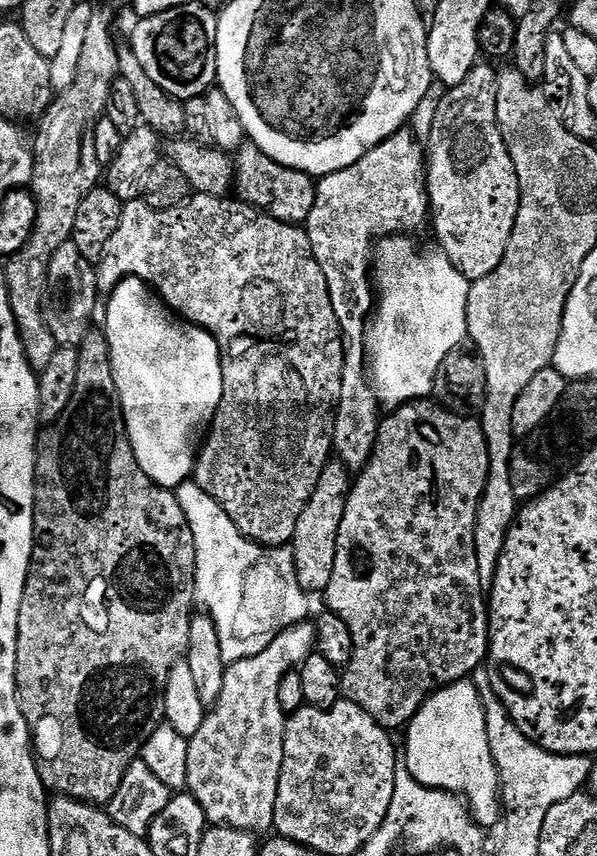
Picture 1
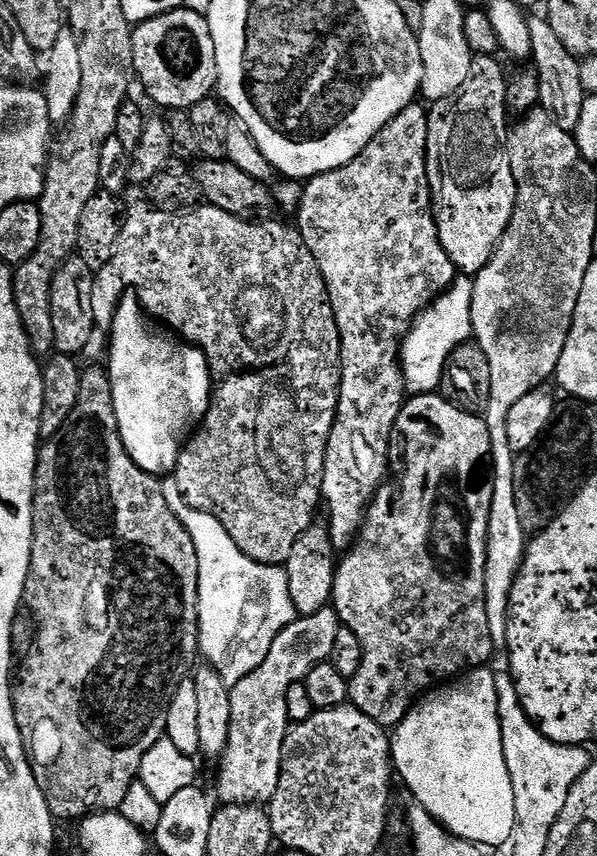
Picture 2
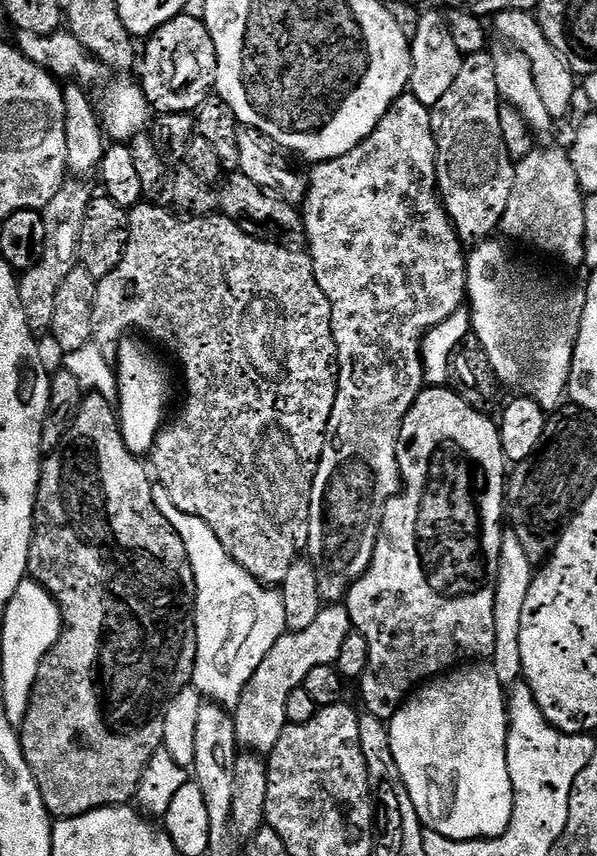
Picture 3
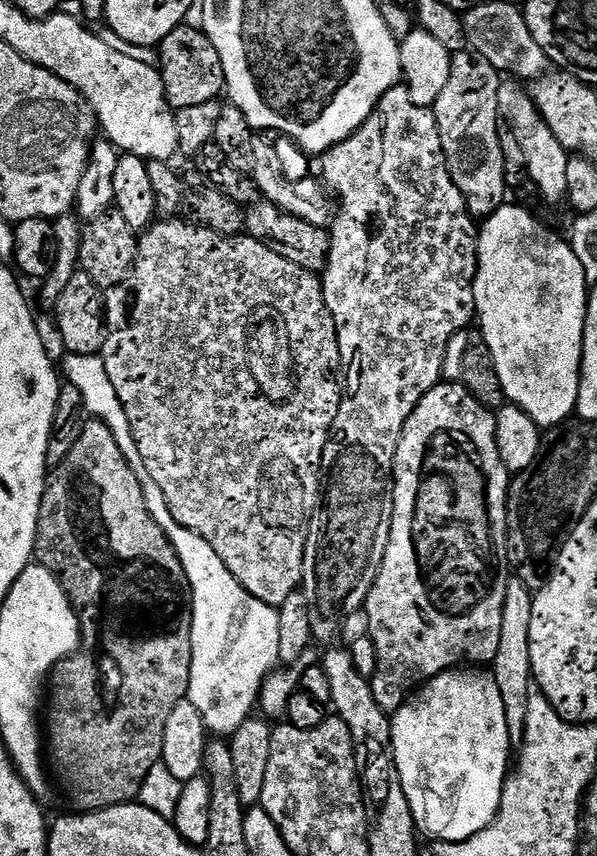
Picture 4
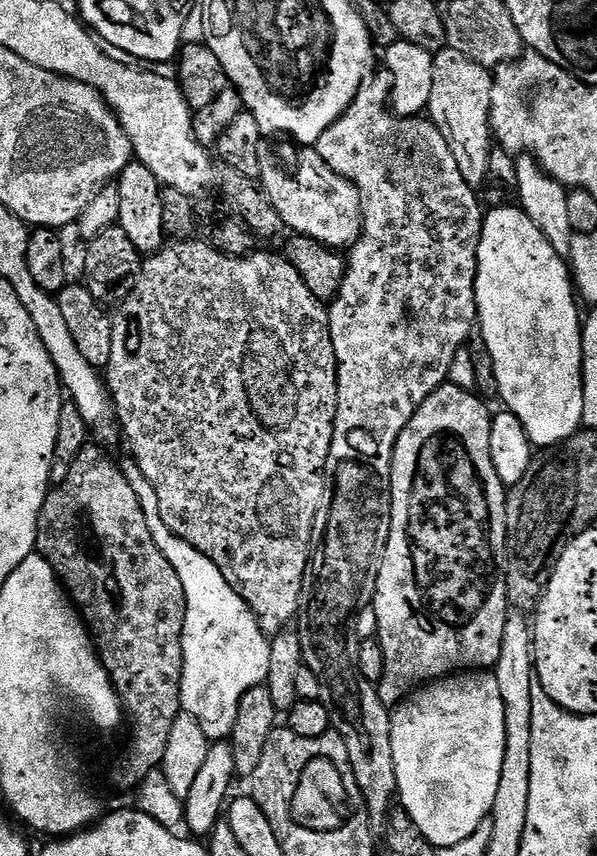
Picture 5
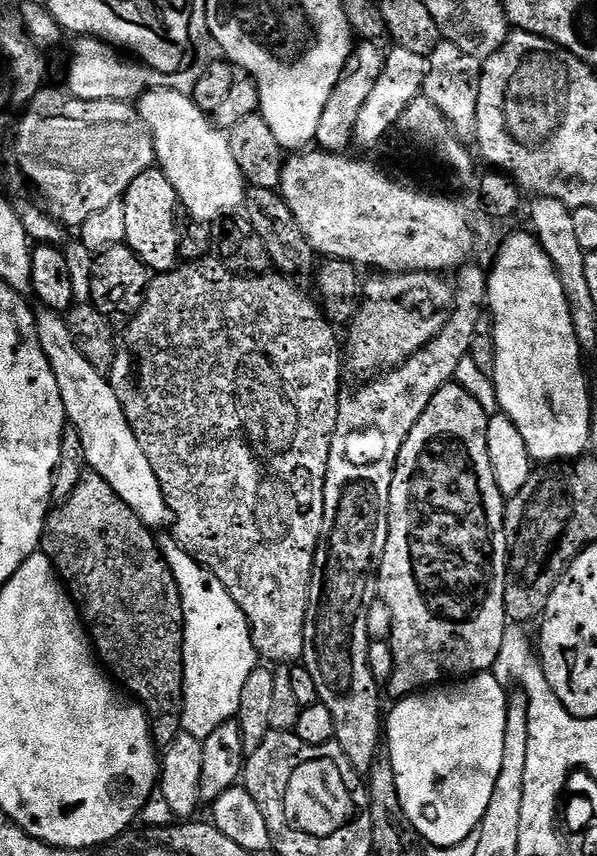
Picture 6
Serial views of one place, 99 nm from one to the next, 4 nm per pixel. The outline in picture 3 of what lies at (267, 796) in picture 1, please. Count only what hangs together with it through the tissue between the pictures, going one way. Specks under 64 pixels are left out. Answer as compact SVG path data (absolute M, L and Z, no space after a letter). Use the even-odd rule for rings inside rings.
M343 603L331 604L321 607L318 619L306 630L285 631L284 635L278 638L278 642L274 642L274 646L270 646L270 654L266 654L266 658L262 658L262 666L258 666L258 670L254 670L254 678L250 678L250 682L244 687L242 698L234 709L236 733L241 746L256 754L267 754L274 750L278 738L282 738L282 730L289 725L286 718L286 701L290 699L290 694L294 694L294 690L303 685L306 674L310 674L310 670L314 670L314 666L335 665L338 654L342 650L342 642L346 642L346 638L352 631L354 631L352 619L347 607Z

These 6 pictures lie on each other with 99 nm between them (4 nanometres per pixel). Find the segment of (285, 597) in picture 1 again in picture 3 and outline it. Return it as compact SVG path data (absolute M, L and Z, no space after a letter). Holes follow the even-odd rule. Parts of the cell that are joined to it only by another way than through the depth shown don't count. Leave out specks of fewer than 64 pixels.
M153 487L154 506L174 526L186 546L196 583L196 665L192 684L201 697L222 702L234 710L244 687L254 678L254 670L262 666L262 658L270 654L270 646L286 631L286 606L275 587L261 584L218 542L218 534L206 526L202 518L194 518L178 506L165 488Z

